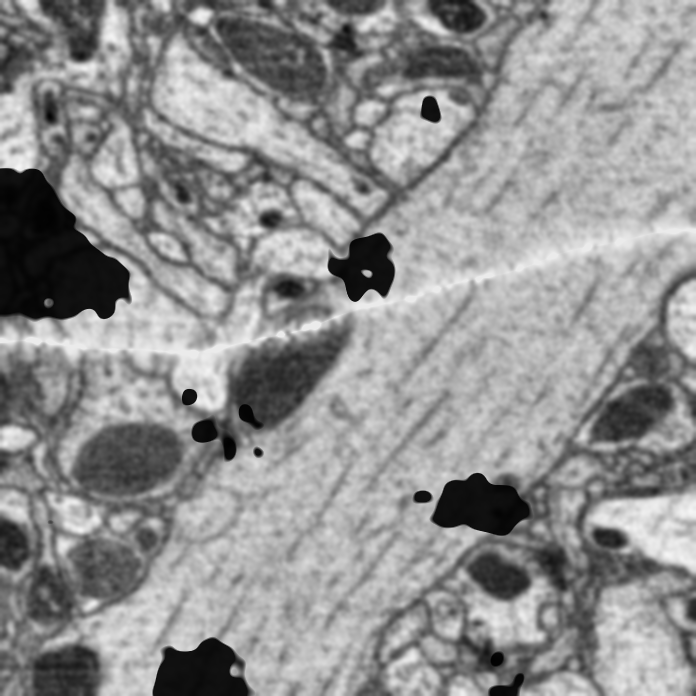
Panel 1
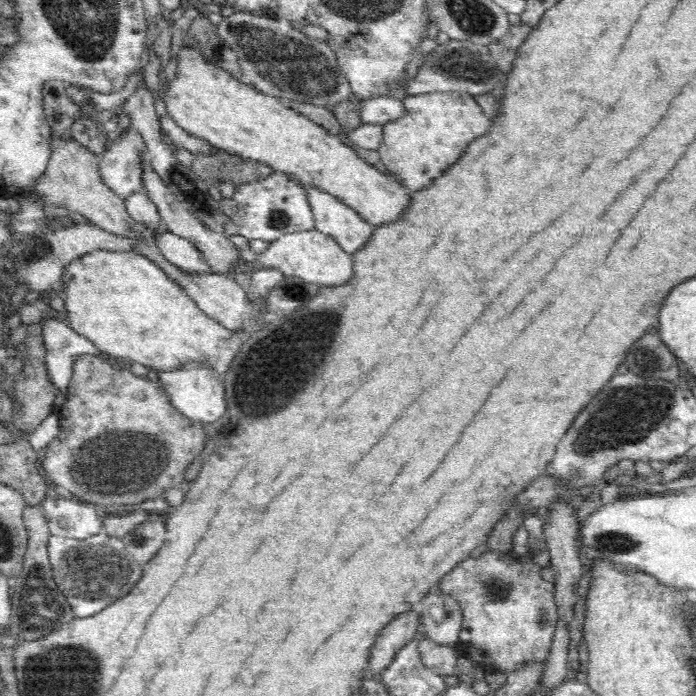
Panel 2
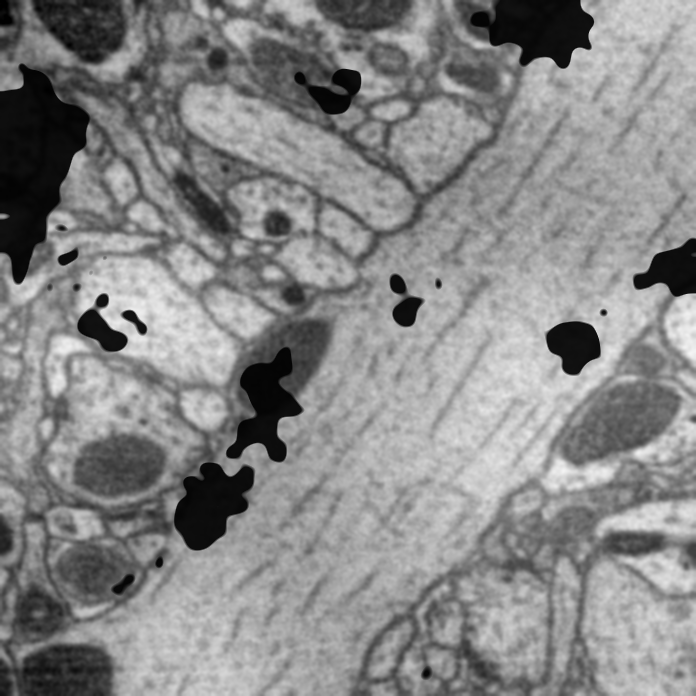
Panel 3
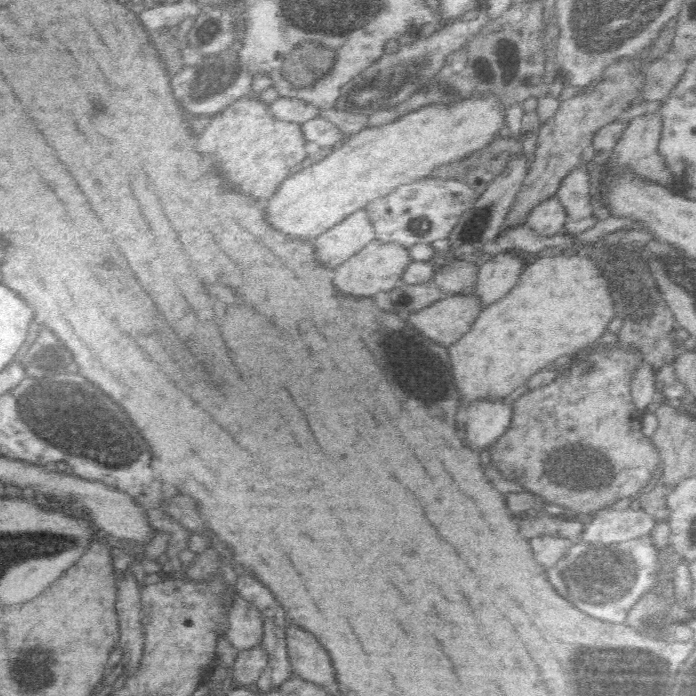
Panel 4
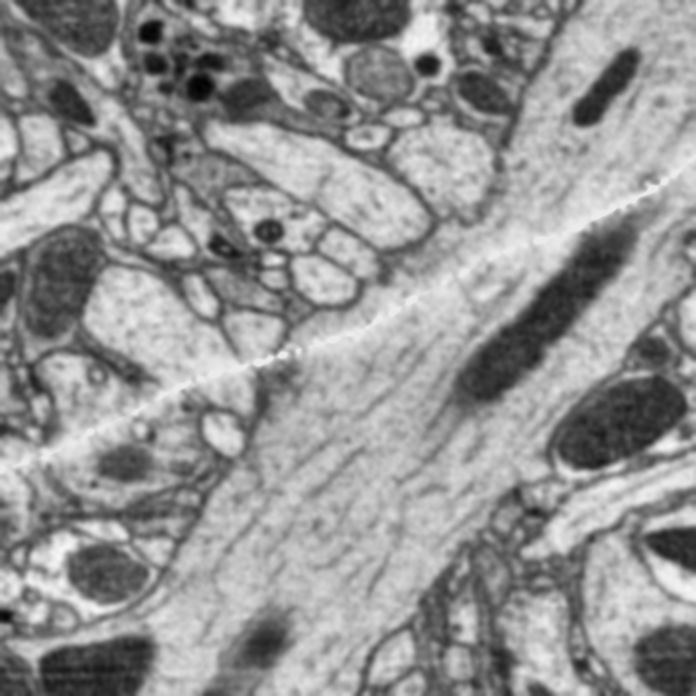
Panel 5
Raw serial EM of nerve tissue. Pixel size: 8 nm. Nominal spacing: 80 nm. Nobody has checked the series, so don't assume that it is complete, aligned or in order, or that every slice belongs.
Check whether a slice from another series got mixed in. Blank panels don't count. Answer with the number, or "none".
none

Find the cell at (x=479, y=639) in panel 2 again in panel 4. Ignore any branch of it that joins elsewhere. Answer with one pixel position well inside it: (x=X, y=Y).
(x=180, y=619)

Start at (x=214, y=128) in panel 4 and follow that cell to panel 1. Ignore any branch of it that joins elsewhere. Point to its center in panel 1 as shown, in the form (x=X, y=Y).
(x=422, y=125)

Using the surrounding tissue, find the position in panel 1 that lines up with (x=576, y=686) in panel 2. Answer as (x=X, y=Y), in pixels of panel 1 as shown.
(x=583, y=685)

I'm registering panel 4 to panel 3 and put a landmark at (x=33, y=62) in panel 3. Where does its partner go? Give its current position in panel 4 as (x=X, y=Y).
(x=662, y=62)

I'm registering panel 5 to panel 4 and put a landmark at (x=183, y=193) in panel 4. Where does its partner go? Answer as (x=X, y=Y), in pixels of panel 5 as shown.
(x=503, y=197)

